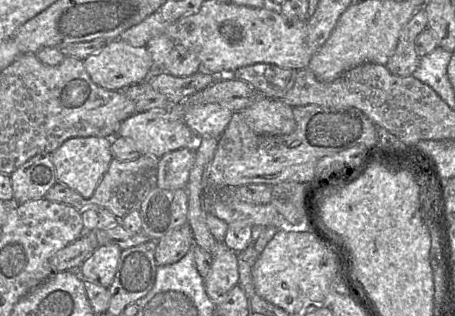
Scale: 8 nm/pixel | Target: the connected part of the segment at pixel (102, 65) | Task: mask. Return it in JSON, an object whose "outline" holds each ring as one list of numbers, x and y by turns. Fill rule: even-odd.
{"outline":[[116,39,88,56,84,66,92,81,111,91,145,81,154,72,154,63,146,47,134,47]]}

